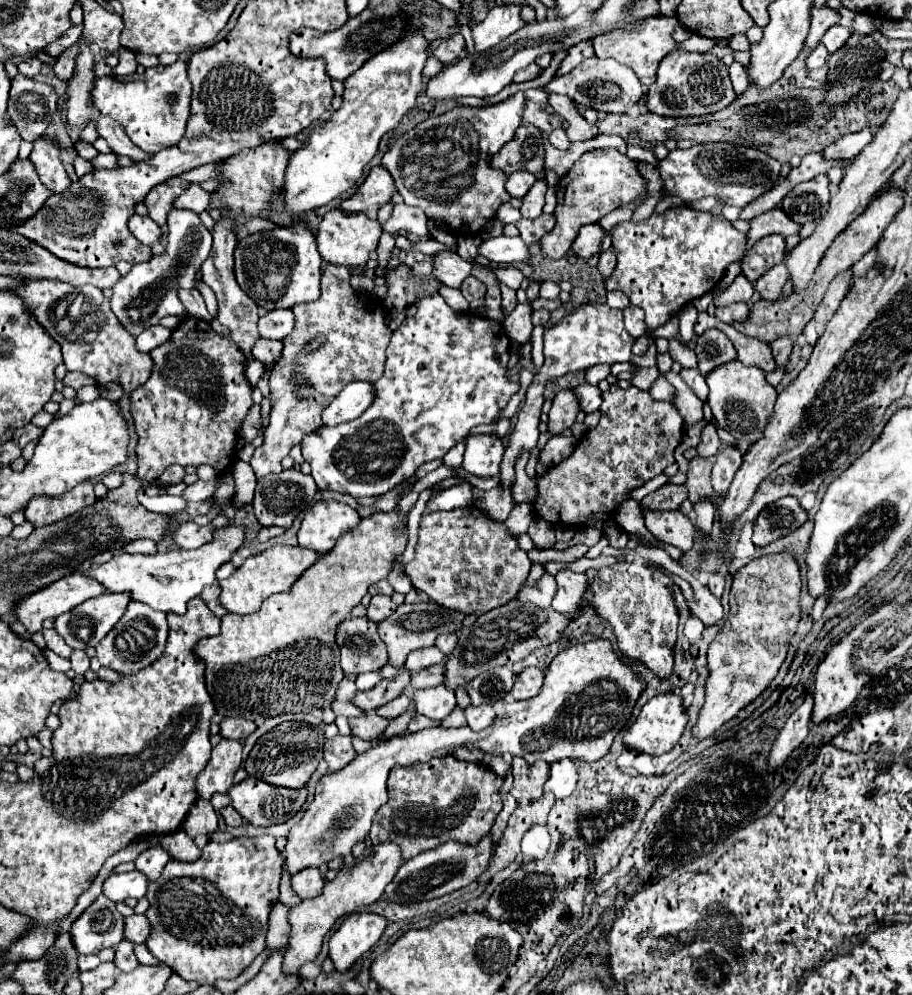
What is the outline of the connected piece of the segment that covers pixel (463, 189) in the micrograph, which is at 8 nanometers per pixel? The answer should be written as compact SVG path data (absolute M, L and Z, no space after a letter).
M517 92L495 106L453 108L437 118L427 118L405 132L383 156L383 166L393 176L405 204L421 206L427 218L443 220L455 236L485 230L503 202L519 208L521 200L505 190L507 174L491 168L491 158L513 138L521 124L523 106L525 94Z

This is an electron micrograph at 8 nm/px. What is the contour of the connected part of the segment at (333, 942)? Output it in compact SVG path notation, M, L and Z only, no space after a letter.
M353 914L343 920L343 924L329 938L329 958L335 970L345 974L353 964L381 938L387 920L375 914Z

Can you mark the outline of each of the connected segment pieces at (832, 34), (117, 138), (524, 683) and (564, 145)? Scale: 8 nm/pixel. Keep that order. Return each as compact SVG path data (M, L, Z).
M841 24L831 26L831 28L825 32L825 36L821 38L821 44L833 54L833 52L837 52L837 50L849 40L851 32L853 32L853 30L851 30L849 26L841 26Z
M99 118L97 122L97 132L101 138L107 140L109 148L119 154L119 156L127 156L131 158L133 162L145 162L149 158L153 158L153 154L147 154L143 152L141 148L137 148L129 138L127 134L123 132L123 128L117 124L117 122L111 122L111 118Z
M525 668L517 676L517 682L513 684L513 690L511 690L513 698L515 700L529 700L529 698L537 696L541 686L543 686L543 678L545 678L543 670L539 670L539 668Z
M559 128L559 130L553 130L553 132L549 134L549 142L551 142L555 148L559 148L559 150L567 150L567 148L569 148L569 144L571 144L563 128Z

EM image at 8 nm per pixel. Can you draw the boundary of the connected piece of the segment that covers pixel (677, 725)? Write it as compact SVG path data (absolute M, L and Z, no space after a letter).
M661 694L661 696L655 696L651 698L643 708L641 708L641 714L639 718L635 720L635 724L627 730L627 734L623 736L623 742L629 750L635 750L635 752L645 752L645 754L651 754L651 756L659 756L659 754L665 754L669 752L677 740L681 738L683 734L683 728L687 724L687 714L683 712L683 700L677 696L677 694Z

